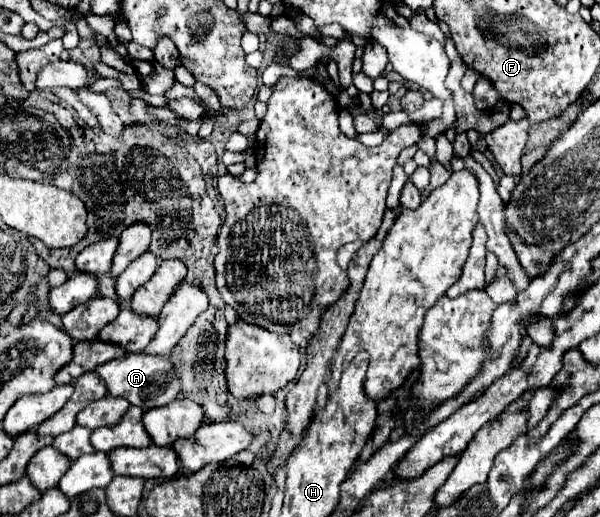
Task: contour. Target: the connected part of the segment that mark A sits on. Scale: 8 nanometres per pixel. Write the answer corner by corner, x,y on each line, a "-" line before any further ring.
126,353
120,359
100,365
96,371
106,383
110,395
124,397
130,401
130,405
138,405
144,411
172,403
182,391
182,381
176,375
174,365
168,357
154,357
148,353

